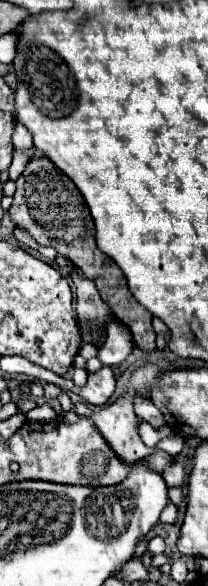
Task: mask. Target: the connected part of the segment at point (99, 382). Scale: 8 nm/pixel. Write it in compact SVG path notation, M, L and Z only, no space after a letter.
M102 367L100 371L88 375L86 385L80 387L80 397L94 407L102 407L108 403L114 389L116 389L116 379L114 379L112 369Z

